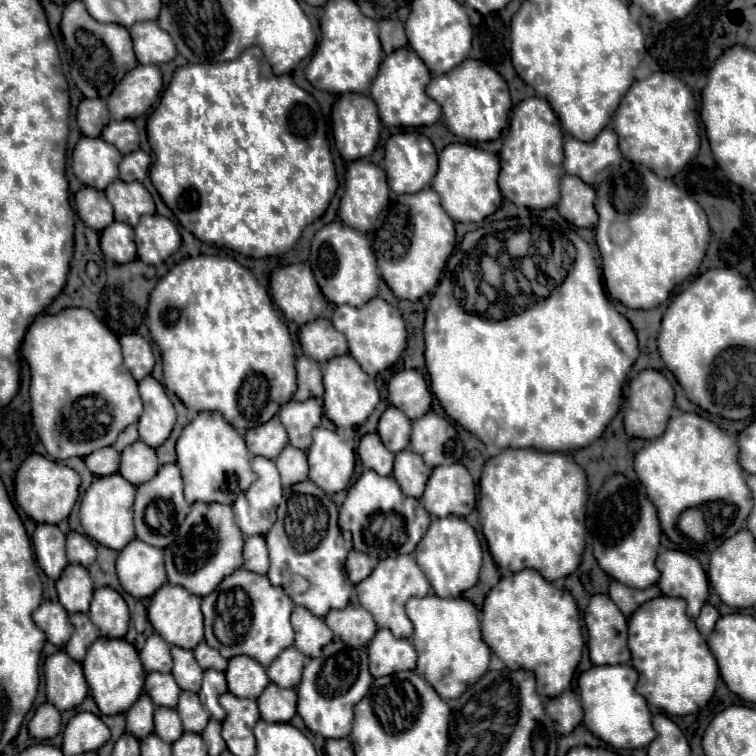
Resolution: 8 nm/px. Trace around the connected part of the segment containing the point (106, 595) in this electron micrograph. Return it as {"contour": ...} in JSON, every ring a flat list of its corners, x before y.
{"contour":[[110,587,94,591,88,615,92,623,100,629,102,637,124,637,128,631,128,605,122,595]]}

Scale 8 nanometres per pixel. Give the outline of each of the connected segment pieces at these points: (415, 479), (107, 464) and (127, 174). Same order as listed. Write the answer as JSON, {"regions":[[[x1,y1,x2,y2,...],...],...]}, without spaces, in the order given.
{"regions":[[[404,449,396,455,392,477,398,481,400,489,404,489,404,495,420,499,424,493,428,475,430,475,430,469,424,465,424,461,420,461,418,453]],[[104,447,104,449,98,449,96,453,90,453,86,459,86,467,102,477,102,475,112,475,118,471,118,465,120,465,120,453,114,449,114,447]],[[134,151,122,157,120,161,120,179,122,181,142,181,148,175,150,155,144,151]]]}

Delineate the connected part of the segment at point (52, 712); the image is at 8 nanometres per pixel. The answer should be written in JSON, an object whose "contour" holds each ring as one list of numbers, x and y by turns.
{"contour":[[42,703,36,707,32,719,28,721,28,733,36,739,52,739,58,735,60,725,60,711,50,703]]}

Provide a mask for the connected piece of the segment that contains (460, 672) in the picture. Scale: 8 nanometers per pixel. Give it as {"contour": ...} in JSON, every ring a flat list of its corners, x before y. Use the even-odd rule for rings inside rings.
{"contour":[[436,595,410,597,406,603,406,615,414,625,412,643,418,653,416,673,420,673,444,699,456,699,464,689,474,685,490,663,490,647,482,639,476,607,458,597,442,599]]}

